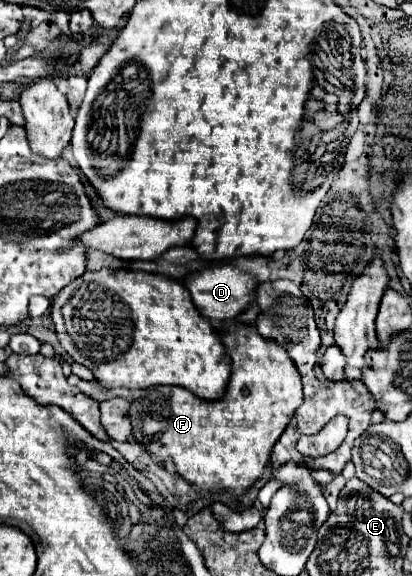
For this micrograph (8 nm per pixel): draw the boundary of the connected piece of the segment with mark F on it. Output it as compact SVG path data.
M237 324L233 330L217 330L217 334L231 358L231 378L221 400L207 402L183 386L151 386L141 390L139 398L131 402L129 416L133 422L135 438L147 446L159 464L171 458L175 472L179 472L199 490L221 488L233 496L241 496L257 478L261 478L273 444L293 418L297 406L301 406L301 376L289 354L273 338L263 338L253 324Z

